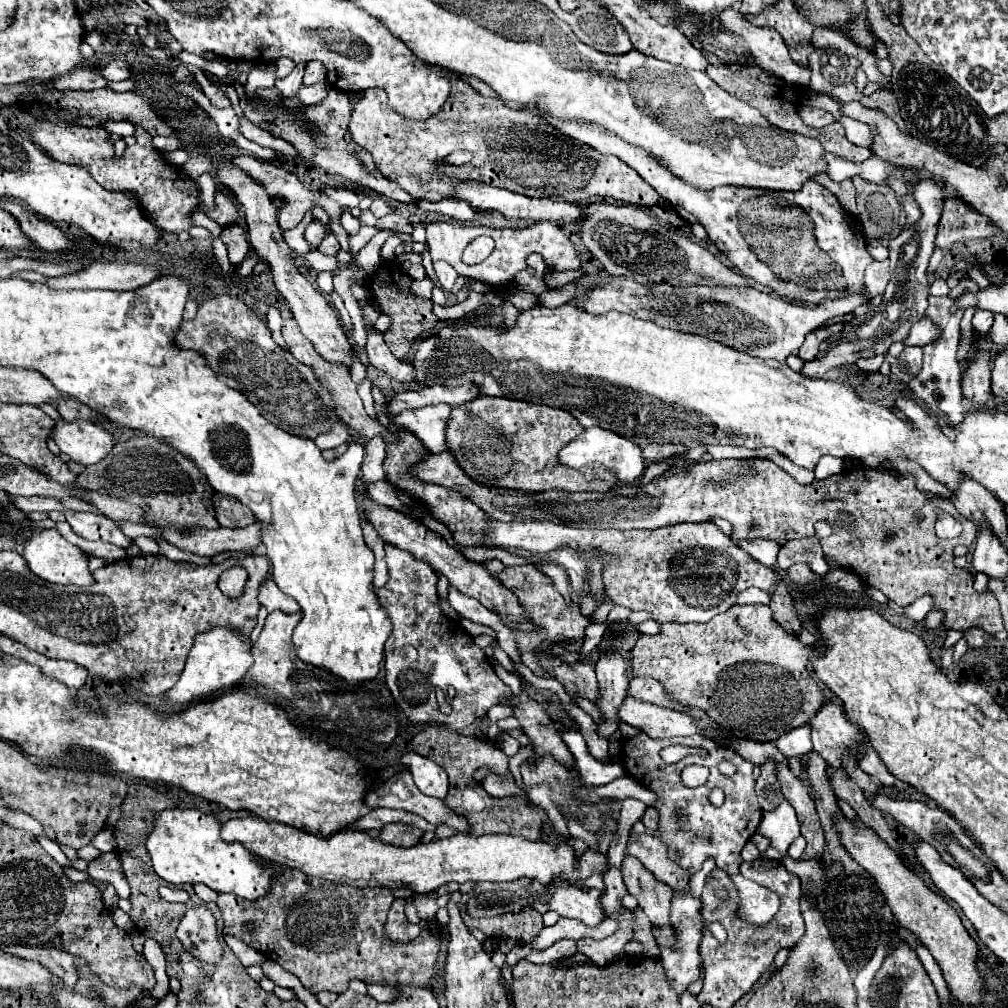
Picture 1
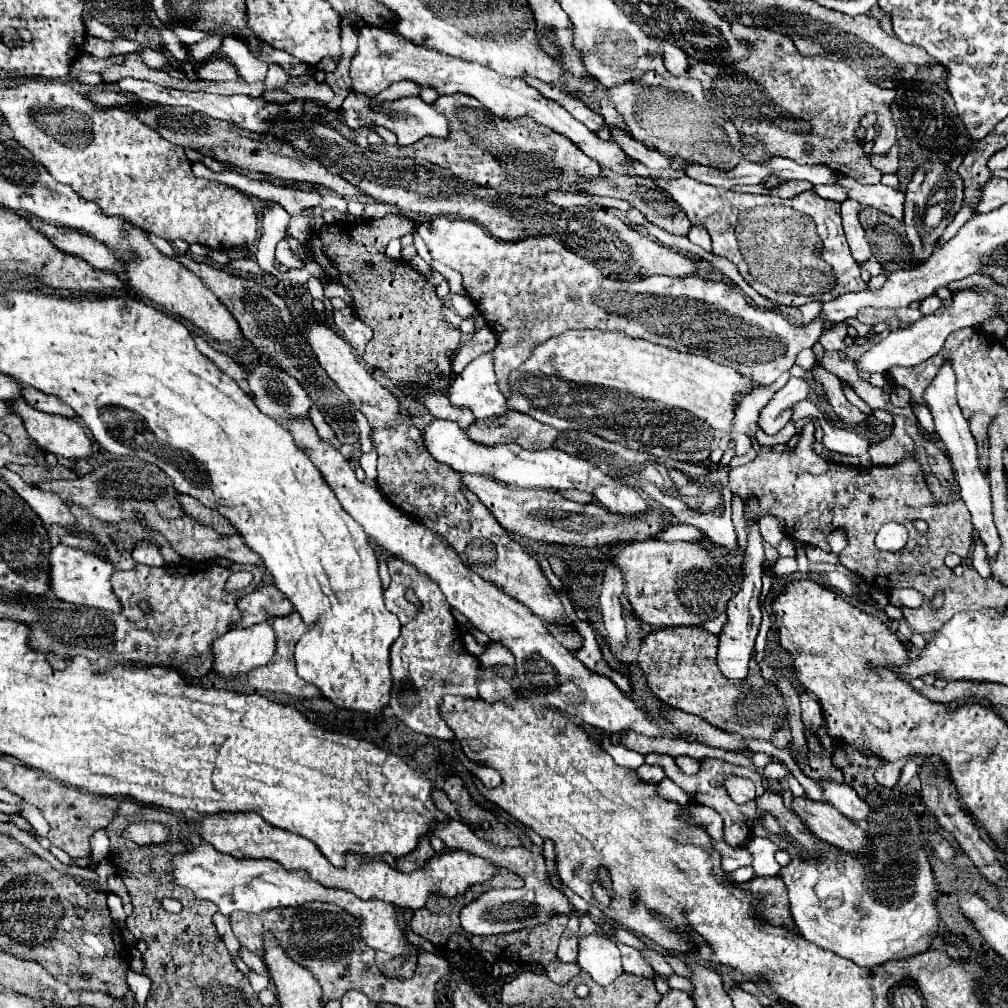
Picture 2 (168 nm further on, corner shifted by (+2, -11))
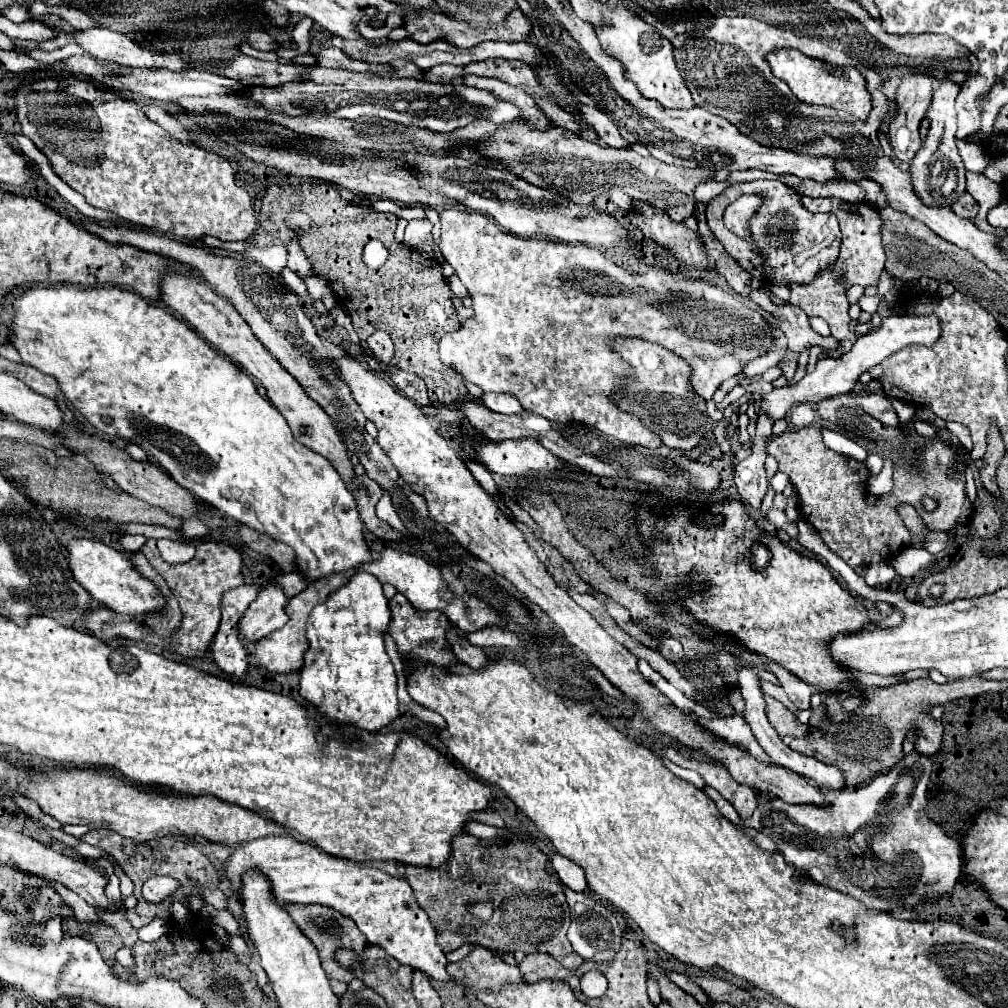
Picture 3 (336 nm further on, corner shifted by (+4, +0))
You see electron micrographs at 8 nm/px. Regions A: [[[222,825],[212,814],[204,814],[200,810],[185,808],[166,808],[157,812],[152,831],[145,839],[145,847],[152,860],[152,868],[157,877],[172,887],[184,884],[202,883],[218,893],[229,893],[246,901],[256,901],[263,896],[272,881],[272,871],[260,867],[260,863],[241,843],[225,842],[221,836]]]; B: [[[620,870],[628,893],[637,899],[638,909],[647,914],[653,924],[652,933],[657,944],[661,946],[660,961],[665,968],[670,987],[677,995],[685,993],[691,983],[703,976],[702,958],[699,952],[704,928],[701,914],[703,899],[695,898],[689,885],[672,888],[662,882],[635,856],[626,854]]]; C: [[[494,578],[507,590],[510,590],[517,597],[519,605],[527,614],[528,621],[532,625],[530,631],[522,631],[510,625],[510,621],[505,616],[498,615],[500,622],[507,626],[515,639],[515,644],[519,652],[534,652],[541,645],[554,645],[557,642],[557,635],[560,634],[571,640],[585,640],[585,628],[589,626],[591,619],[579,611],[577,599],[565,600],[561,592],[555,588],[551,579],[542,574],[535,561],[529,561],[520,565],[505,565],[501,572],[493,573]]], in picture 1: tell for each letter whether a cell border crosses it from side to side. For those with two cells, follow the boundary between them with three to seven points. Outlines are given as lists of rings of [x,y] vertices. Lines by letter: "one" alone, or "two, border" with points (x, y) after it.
A: one
B: two, border (673, 888), (669, 905), (669, 920), (675, 942), (671, 948), (667, 946), (661, 947)
C: one

